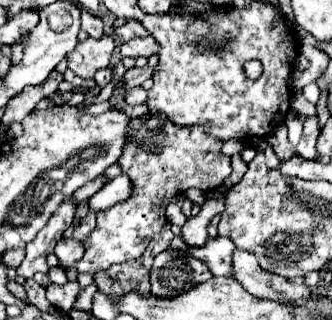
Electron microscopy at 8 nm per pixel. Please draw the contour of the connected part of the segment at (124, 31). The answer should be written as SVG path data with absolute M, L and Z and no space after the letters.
M129 19L125 25L117 27L115 33L117 33L117 37L119 37L121 41L129 41L129 39L135 39L135 37L145 37L145 35L149 35L149 31L143 29L143 25L141 25L139 21L135 21L135 19Z

